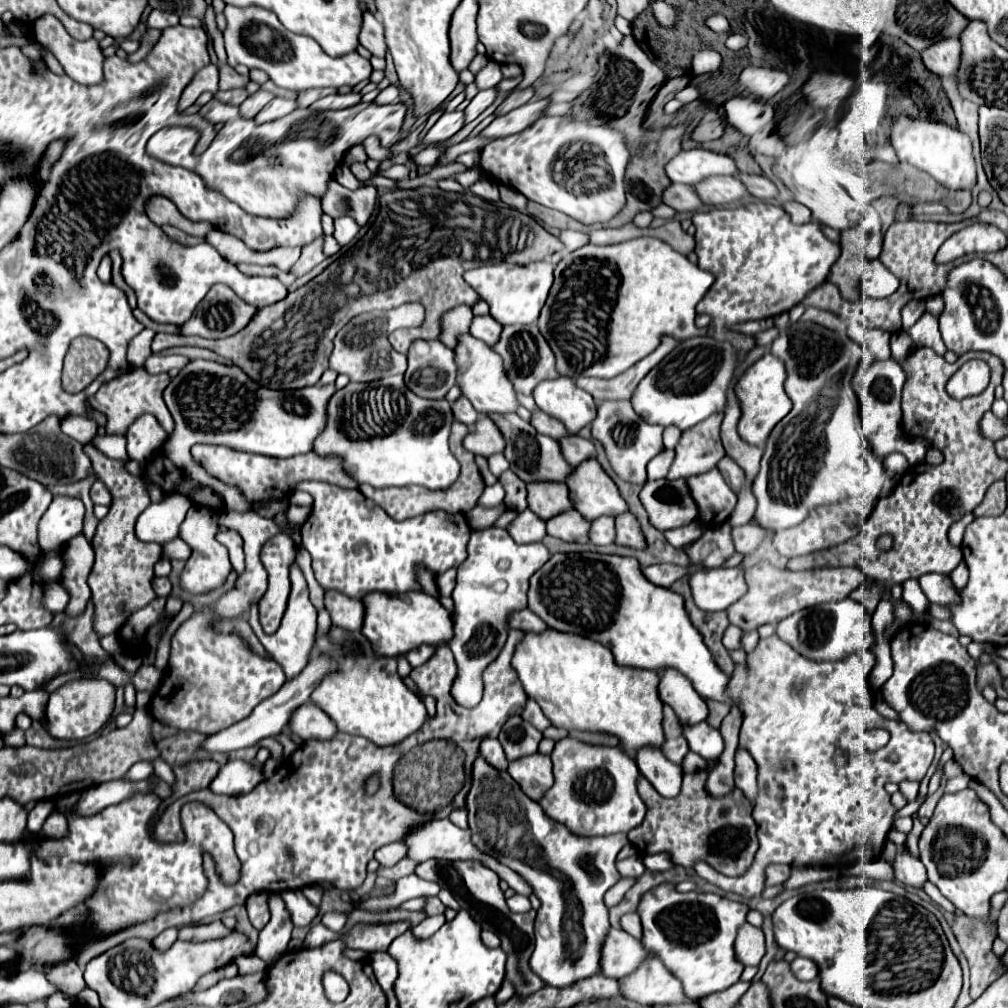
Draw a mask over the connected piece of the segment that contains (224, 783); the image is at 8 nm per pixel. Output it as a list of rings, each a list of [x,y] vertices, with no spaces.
[[[229,761],[219,769],[217,777],[211,781],[209,789],[217,795],[245,795],[253,791],[263,781],[261,769],[245,761]]]

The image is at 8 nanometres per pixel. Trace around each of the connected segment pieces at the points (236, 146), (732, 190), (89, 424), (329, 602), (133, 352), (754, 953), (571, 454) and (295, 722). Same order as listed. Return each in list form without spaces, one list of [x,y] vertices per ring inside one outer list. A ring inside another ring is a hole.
[[[211,99],[207,105],[199,111],[205,119],[211,123],[225,123],[225,127],[217,133],[209,149],[197,157],[197,165],[193,171],[205,179],[205,183],[217,191],[221,191],[227,199],[239,203],[245,211],[261,217],[285,217],[293,211],[297,197],[305,191],[309,195],[323,197],[327,189],[327,181],[333,177],[335,167],[341,163],[343,153],[351,149],[353,145],[359,145],[365,137],[377,135],[381,139],[383,147],[389,147],[401,133],[407,107],[403,103],[393,105],[377,105],[377,103],[357,103],[349,109],[341,111],[311,111],[311,109],[297,109],[291,115],[255,125],[253,119],[243,119],[239,113],[239,107],[225,105],[217,99]]]
[[[735,175],[705,179],[695,185],[695,191],[707,205],[727,205],[749,197],[747,187]]]
[[[69,415],[61,419],[61,431],[85,445],[97,433],[97,421],[87,415]]]
[[[339,591],[325,593],[325,605],[335,627],[345,627],[347,631],[359,631],[365,619],[365,605],[359,599],[349,599]]]
[[[145,328],[139,335],[135,335],[129,341],[127,361],[131,363],[131,367],[143,367],[145,359],[151,355],[151,341],[153,341],[153,337],[155,337],[155,331]]]
[[[745,923],[735,939],[735,955],[743,965],[759,965],[761,957],[765,955],[763,931]]]
[[[569,435],[569,437],[561,439],[559,443],[561,443],[561,451],[563,451],[565,459],[575,467],[587,459],[595,459],[597,451],[595,451],[593,441],[589,441],[589,439],[583,439],[579,435]]]
[[[305,703],[293,713],[289,721],[289,729],[291,733],[299,735],[303,741],[309,741],[309,739],[329,741],[339,733],[333,719],[329,719],[329,715],[325,715],[325,711],[321,711],[313,703]]]

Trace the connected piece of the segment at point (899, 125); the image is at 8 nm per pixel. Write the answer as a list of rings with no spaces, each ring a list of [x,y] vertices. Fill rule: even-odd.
[[[899,117],[891,129],[891,145],[895,147],[897,157],[901,161],[917,165],[949,191],[971,191],[977,185],[977,165],[973,159],[973,147],[969,137],[959,129],[951,129],[945,123]]]

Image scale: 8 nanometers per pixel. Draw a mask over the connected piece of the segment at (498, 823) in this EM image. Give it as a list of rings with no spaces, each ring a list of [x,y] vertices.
[[[479,755],[471,767],[471,789],[465,801],[469,809],[469,829],[473,833],[473,843],[483,853],[493,855],[503,865],[523,875],[541,901],[535,919],[535,951],[531,955],[531,969],[545,981],[545,985],[557,989],[571,987],[581,979],[601,973],[601,945],[605,943],[605,937],[611,929],[609,909],[603,901],[603,895],[621,879],[619,871],[615,869],[615,857],[627,843],[627,835],[617,833],[609,837],[581,837],[571,833],[565,825],[543,815],[545,811],[541,805],[531,801],[507,771],[497,771]]]

